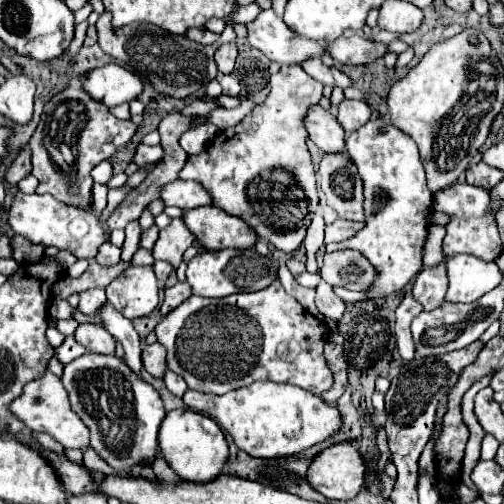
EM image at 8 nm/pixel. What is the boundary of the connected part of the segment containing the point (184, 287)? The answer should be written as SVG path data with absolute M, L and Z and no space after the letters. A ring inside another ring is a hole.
M176 283L174 287L166 289L164 303L162 303L162 307L160 307L162 315L168 315L176 305L180 305L182 301L186 301L190 295L192 295L192 287L190 287L188 283Z

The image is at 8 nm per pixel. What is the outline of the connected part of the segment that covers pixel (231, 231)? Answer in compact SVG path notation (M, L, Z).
M214 205L186 211L184 221L204 249L252 249L258 241L256 231L248 223Z

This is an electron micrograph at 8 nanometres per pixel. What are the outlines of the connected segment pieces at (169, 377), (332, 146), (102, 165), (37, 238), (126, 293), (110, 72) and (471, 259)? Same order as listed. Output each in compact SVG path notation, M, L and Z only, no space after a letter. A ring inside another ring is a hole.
M166 371L164 383L166 383L166 387L168 387L176 397L182 397L182 395L186 393L186 389L188 389L186 381L184 381L180 375L176 375L174 371Z
M312 105L308 109L308 115L304 117L304 127L310 135L310 139L324 151L344 151L344 139L346 133L336 121L334 113L328 109L322 109L320 105Z
M108 160L100 162L91 171L91 176L96 183L105 184L113 176L112 165Z
M18 193L12 201L12 207L10 207L8 215L10 215L10 219L8 219L10 229L16 235L22 235L22 237L30 239L32 243L42 243L42 245L54 245L58 249L68 249L78 259L88 259L88 261L94 259L98 255L98 247L102 243L106 243L102 223L94 213L84 211L80 207L66 205L58 199L54 199L52 195Z
M128 267L106 287L112 303L128 319L150 315L158 305L158 279L152 267Z
M116 63L86 73L82 87L106 107L130 103L144 91L144 83L140 81L140 77Z
M456 255L448 259L448 293L450 303L472 303L492 291L502 275L496 263L476 259L474 255Z

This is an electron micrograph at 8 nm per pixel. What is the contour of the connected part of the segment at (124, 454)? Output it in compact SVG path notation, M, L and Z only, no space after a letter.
M84 353L76 357L62 371L62 385L68 391L72 409L84 419L92 433L90 447L116 471L130 471L130 467L146 461L152 463L158 449L158 429L166 415L160 393L136 375L124 359L116 355Z

